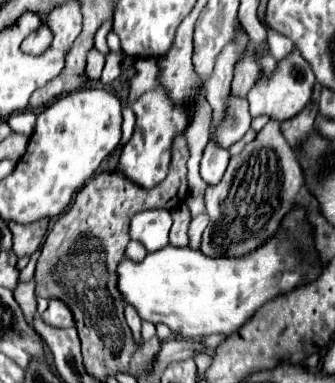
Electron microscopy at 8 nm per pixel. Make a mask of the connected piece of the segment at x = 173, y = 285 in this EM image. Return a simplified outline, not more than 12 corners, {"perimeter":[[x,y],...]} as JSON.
{"perimeter":[[276,238],[248,258],[166,246],[118,290],[182,338],[230,336],[304,284]]}

